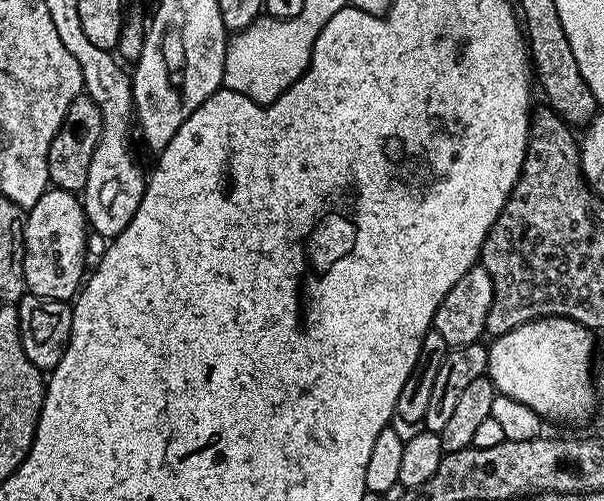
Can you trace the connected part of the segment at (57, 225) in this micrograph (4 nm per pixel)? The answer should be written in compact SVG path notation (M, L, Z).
M47 188L40 196L40 200L36 200L34 206L29 207L26 216L26 227L24 228L24 280L26 281L27 291L36 296L44 296L52 300L60 300L61 302L70 302L77 295L80 287L84 282L84 275L87 273L86 266L86 234L88 235L88 223L86 213L82 210L82 199L77 193L69 190L60 190L57 188Z

